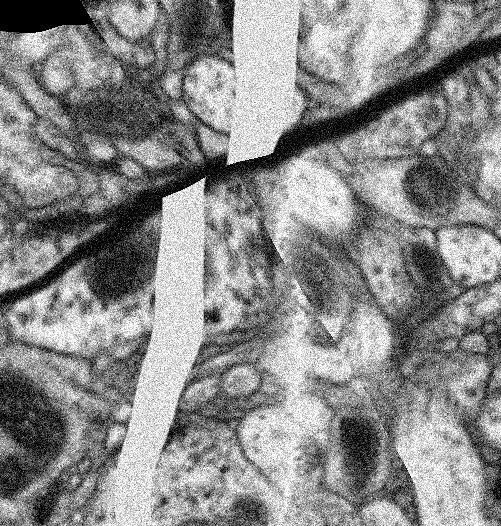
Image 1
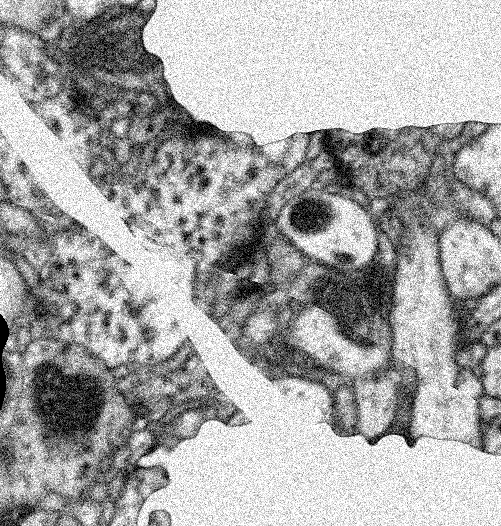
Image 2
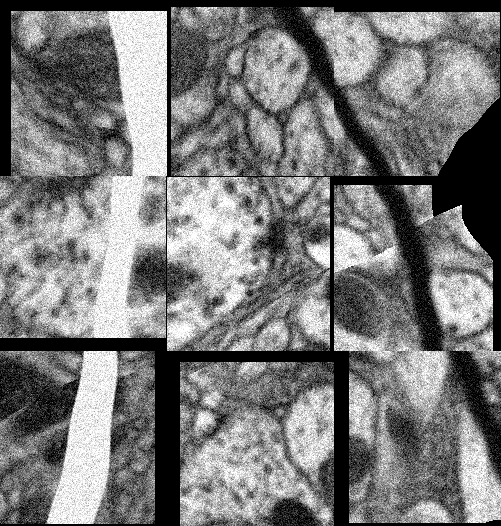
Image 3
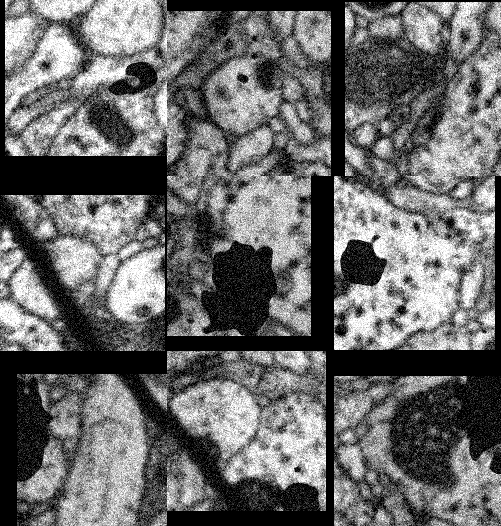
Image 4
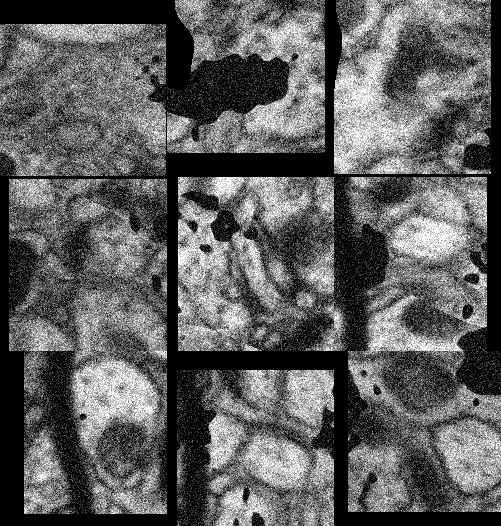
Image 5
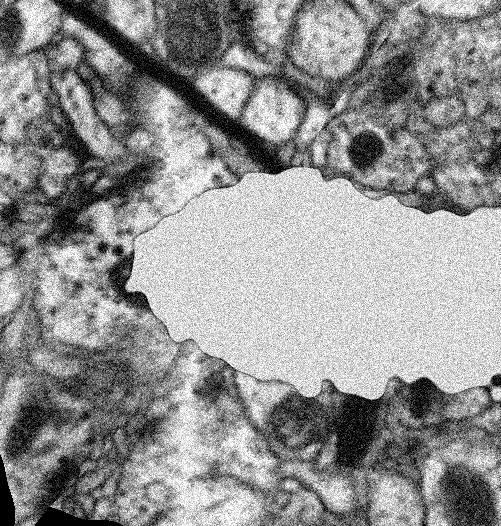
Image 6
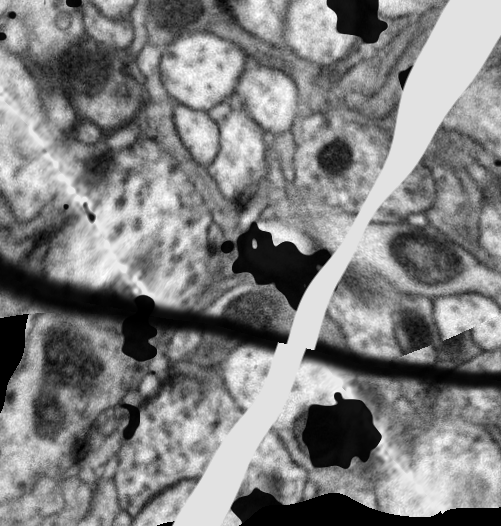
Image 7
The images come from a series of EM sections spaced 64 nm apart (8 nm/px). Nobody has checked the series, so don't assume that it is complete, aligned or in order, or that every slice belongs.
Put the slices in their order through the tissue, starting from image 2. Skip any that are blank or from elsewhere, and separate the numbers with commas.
2, 4, 3, 1, 7, 5, 6

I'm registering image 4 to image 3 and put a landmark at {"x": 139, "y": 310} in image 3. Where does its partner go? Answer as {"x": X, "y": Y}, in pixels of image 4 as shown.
{"x": 357, "y": 320}

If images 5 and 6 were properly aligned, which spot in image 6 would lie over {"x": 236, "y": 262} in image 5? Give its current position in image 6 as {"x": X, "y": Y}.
{"x": 59, "y": 108}

